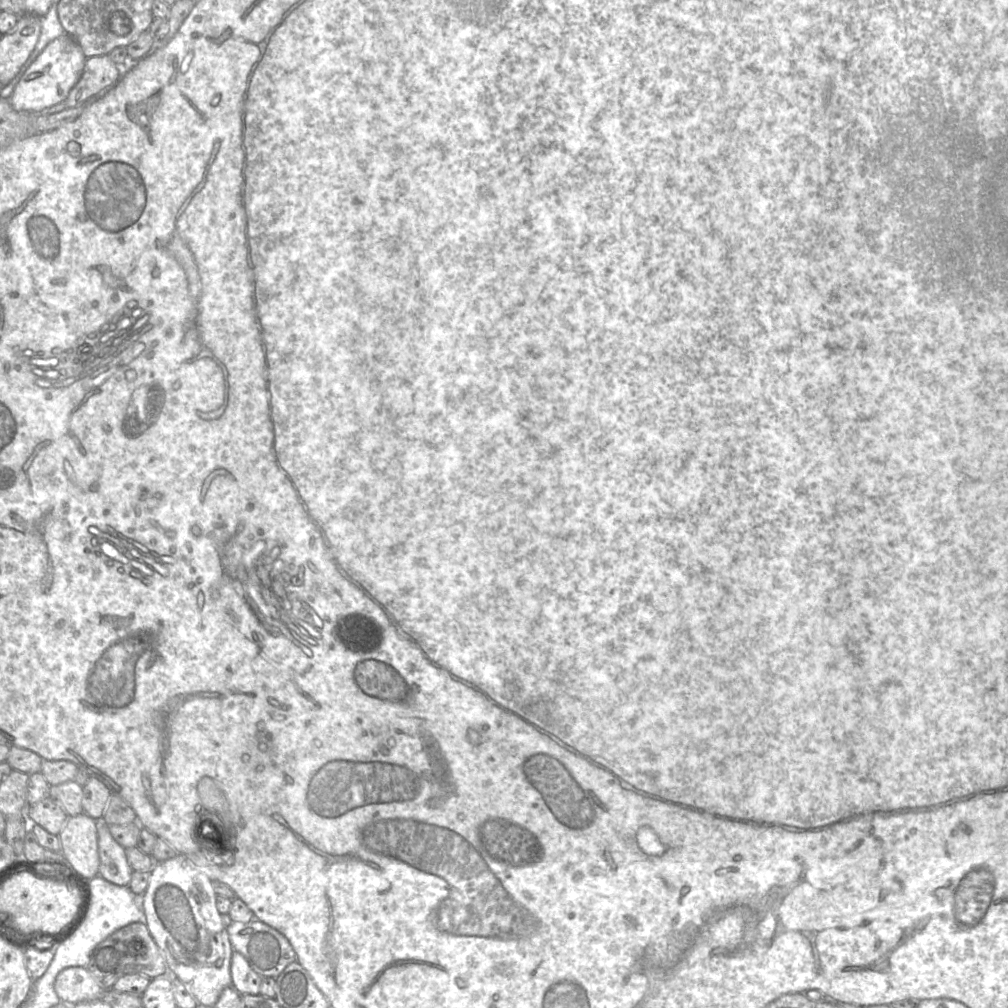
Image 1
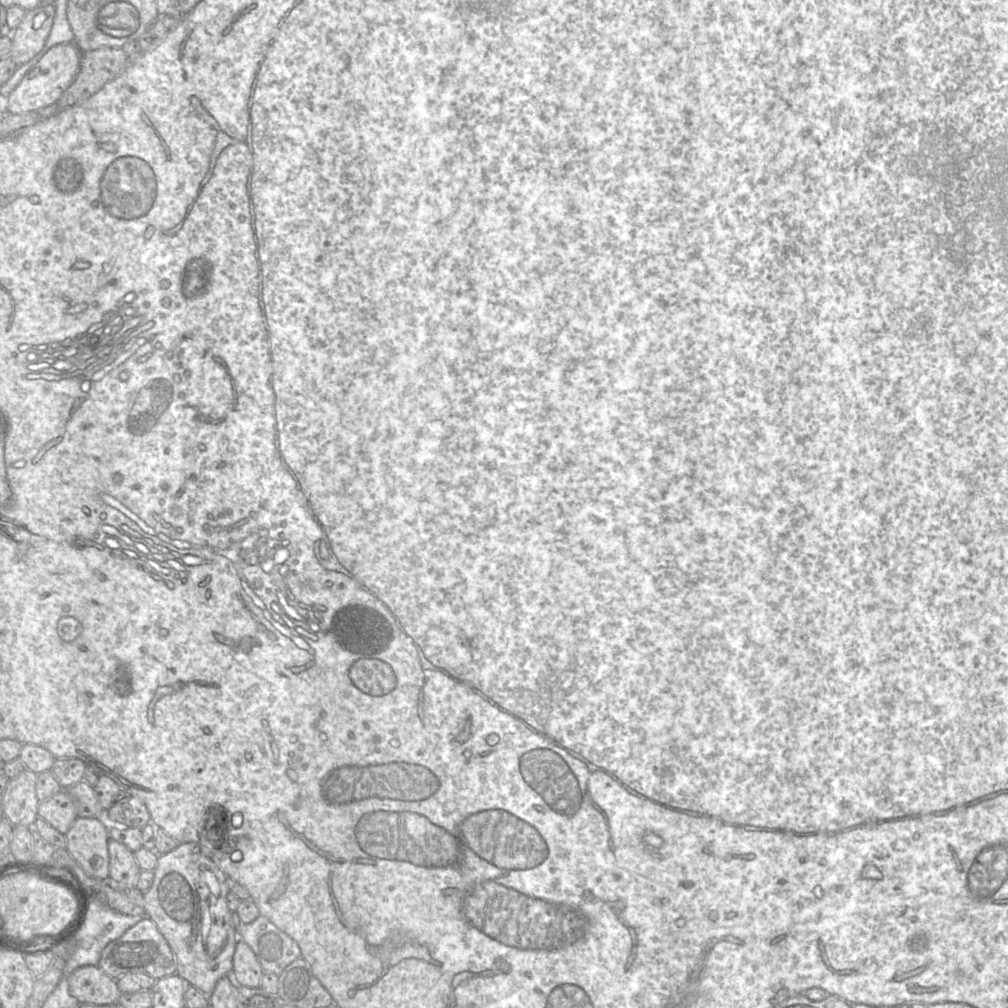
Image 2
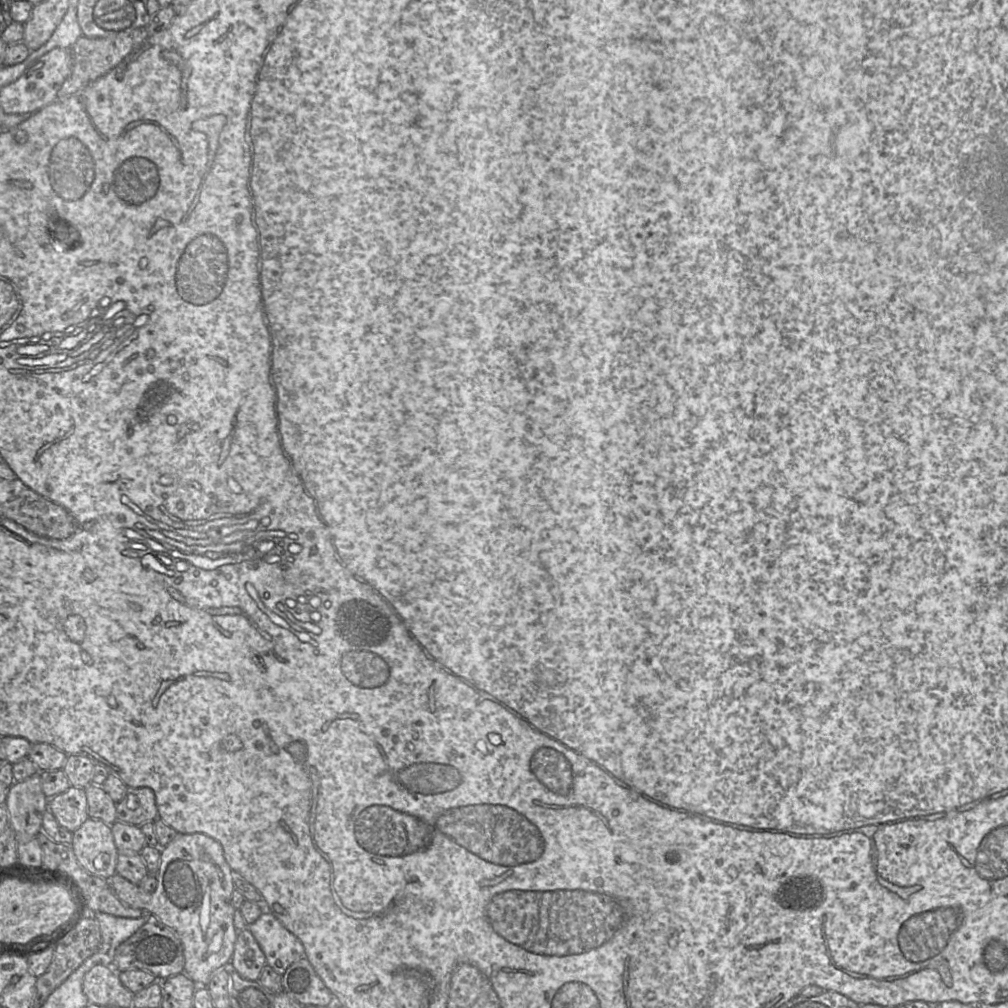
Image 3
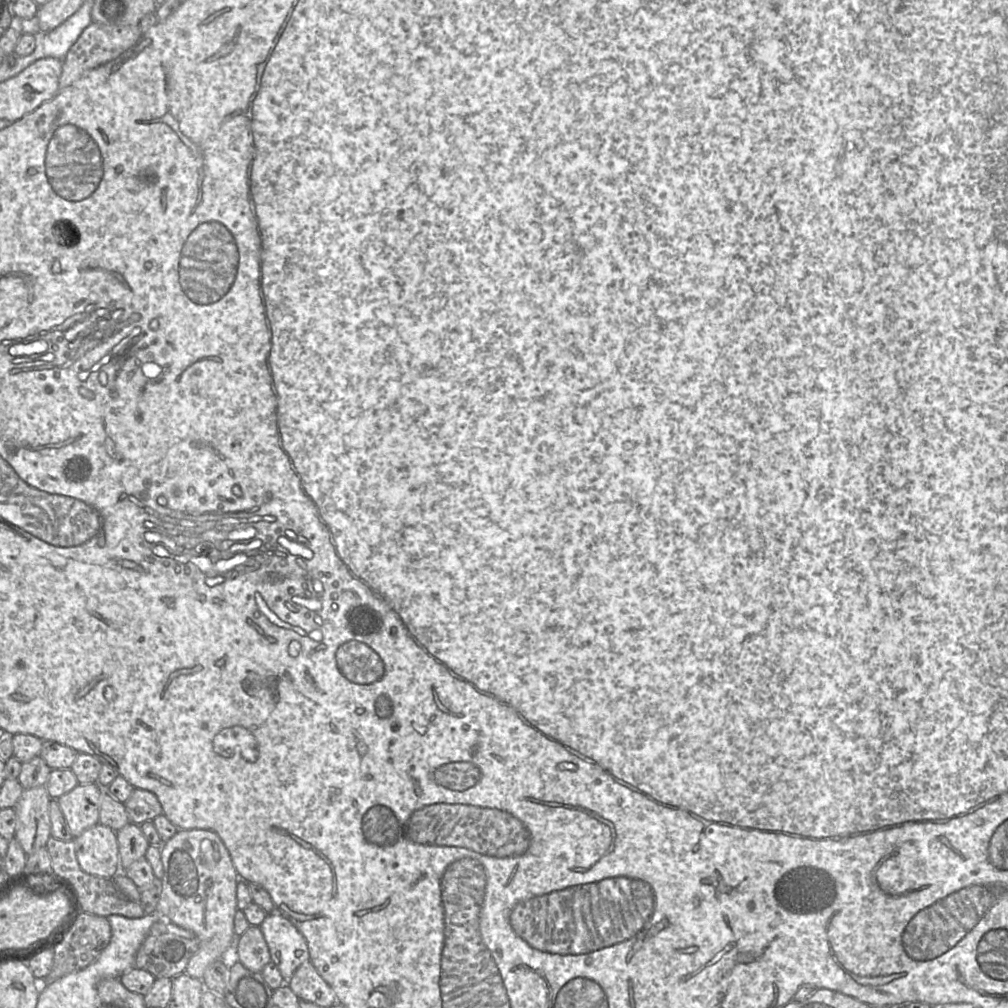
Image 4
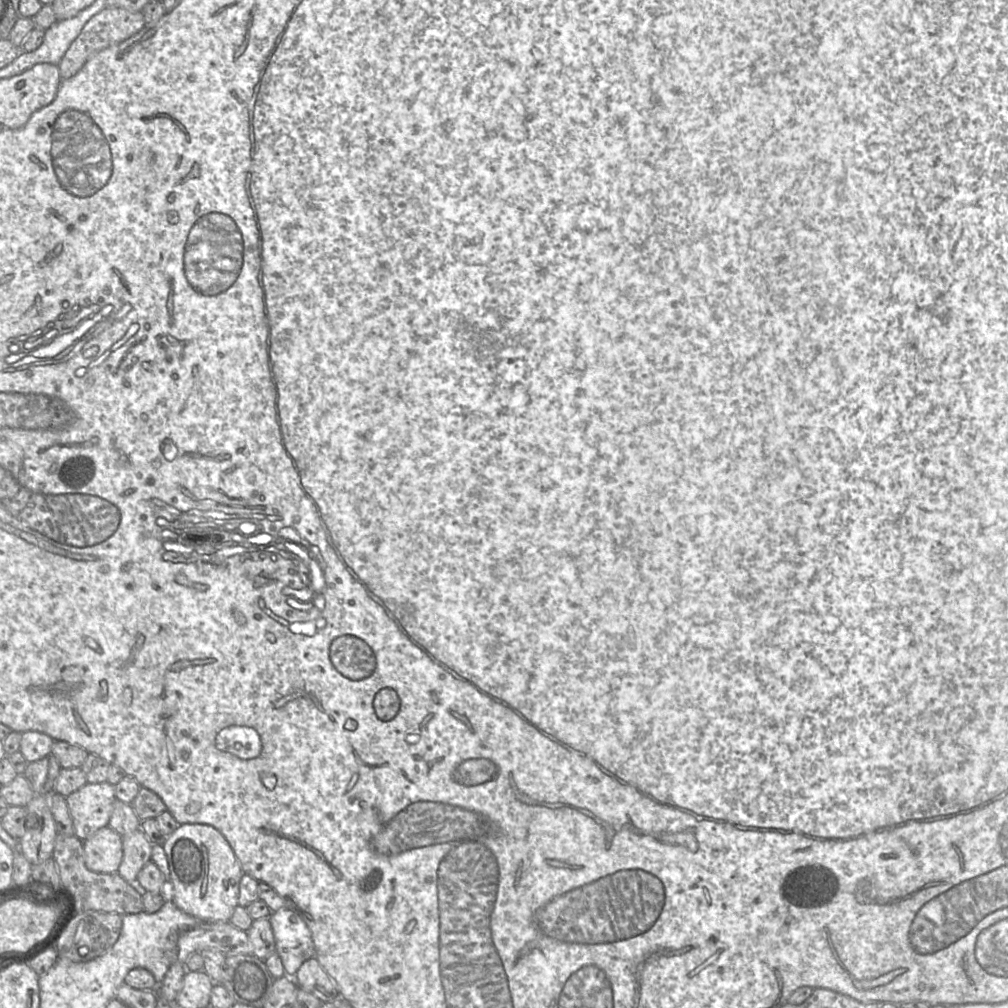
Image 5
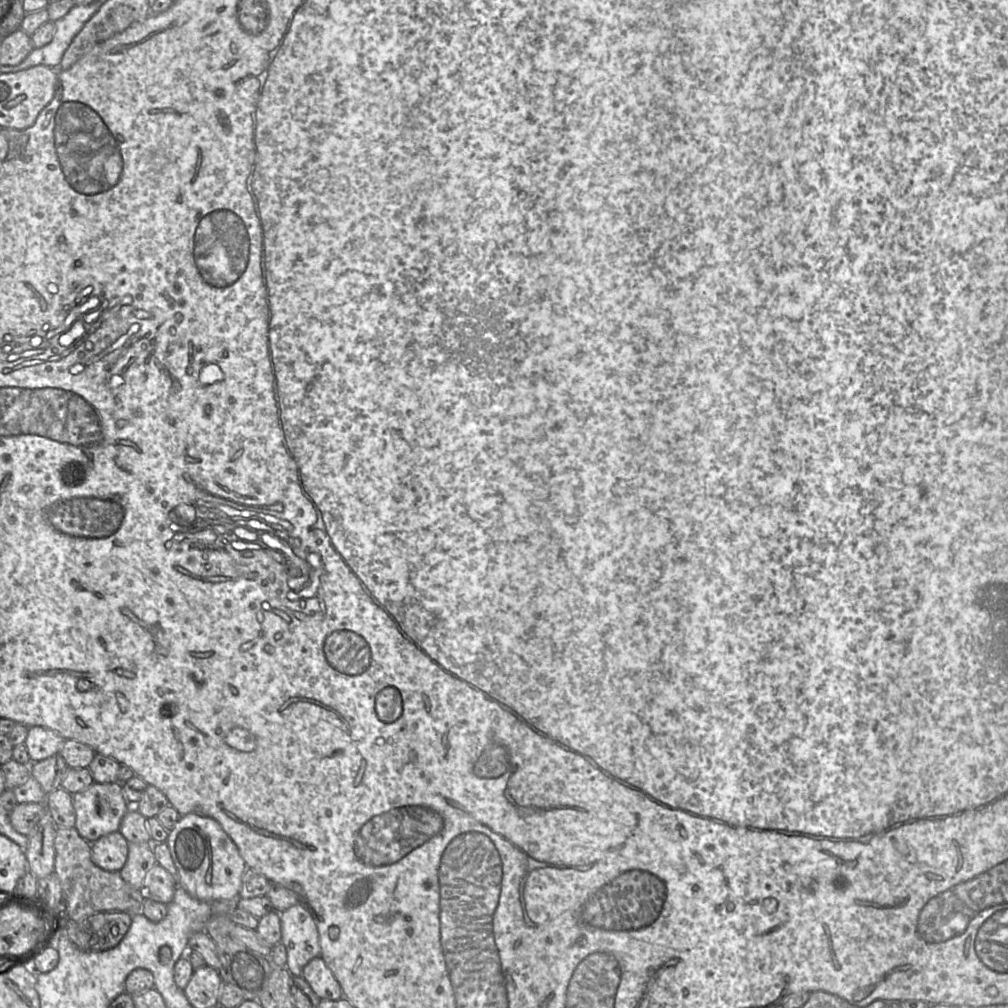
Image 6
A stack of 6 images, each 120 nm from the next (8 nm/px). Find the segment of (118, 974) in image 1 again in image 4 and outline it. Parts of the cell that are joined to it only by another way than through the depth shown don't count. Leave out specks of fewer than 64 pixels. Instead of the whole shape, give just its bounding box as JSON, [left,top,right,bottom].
[135,918,200,978]

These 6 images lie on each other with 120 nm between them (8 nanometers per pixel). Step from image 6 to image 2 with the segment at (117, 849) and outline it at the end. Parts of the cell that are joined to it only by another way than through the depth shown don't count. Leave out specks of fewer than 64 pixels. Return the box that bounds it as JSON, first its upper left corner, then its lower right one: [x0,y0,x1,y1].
[65,817,110,880]

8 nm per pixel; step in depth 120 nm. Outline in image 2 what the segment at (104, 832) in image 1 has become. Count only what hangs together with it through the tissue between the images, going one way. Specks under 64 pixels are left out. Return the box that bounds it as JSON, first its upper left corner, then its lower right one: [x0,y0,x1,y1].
[109,838,140,889]

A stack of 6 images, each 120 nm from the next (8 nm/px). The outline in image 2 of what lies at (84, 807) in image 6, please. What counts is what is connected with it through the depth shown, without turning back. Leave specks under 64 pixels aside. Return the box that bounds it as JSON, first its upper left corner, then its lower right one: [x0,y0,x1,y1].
[38,790,78,835]

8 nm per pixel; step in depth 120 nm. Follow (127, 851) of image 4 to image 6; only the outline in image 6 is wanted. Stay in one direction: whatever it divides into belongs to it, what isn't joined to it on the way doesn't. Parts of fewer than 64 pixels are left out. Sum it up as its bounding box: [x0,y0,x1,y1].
[120,842,155,890]

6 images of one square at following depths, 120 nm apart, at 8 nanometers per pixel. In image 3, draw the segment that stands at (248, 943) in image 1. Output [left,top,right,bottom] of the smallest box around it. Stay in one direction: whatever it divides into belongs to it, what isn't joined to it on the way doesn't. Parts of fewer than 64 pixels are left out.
[246,909,305,976]

